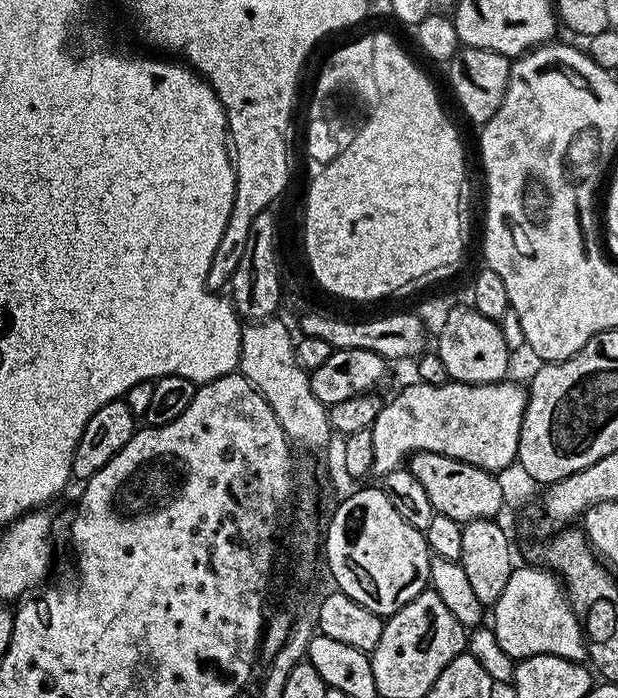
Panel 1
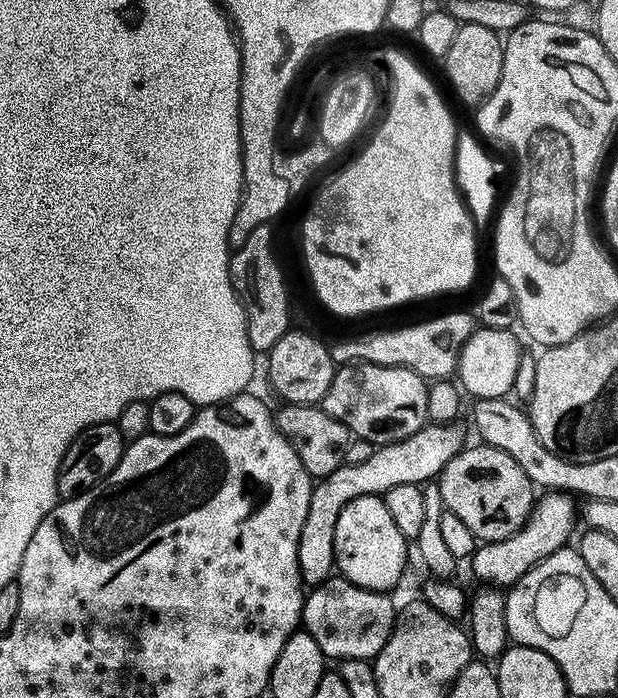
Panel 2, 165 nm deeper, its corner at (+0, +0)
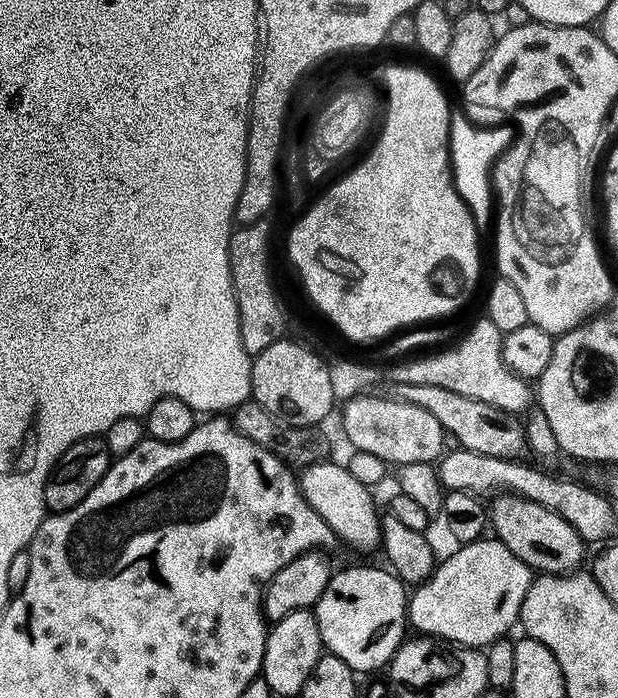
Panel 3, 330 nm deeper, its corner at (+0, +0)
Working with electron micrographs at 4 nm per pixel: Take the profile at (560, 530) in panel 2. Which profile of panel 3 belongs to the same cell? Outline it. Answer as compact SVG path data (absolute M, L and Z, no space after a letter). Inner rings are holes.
M481 538L472 544L461 544L453 556L439 561L435 572L422 584L415 585L408 598L407 623L417 629L417 633L433 637L441 642L483 649L495 640L507 637L508 631L517 627L522 602L530 590L534 579L533 569L522 558L510 554L506 546L495 538Z

